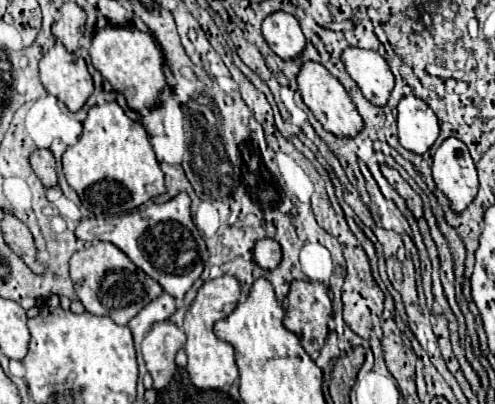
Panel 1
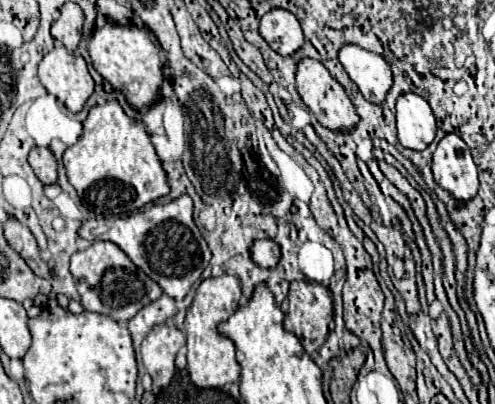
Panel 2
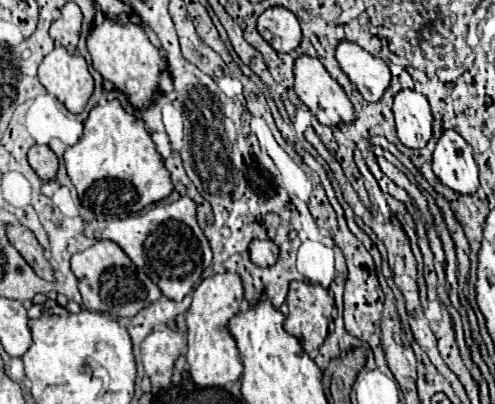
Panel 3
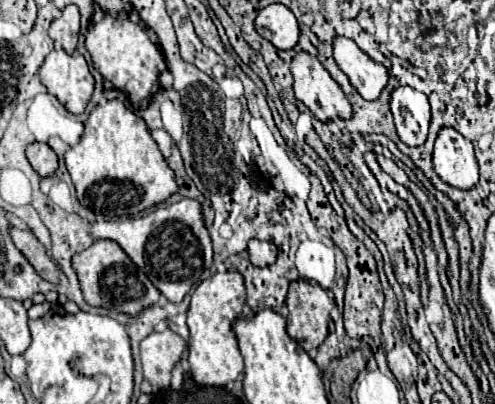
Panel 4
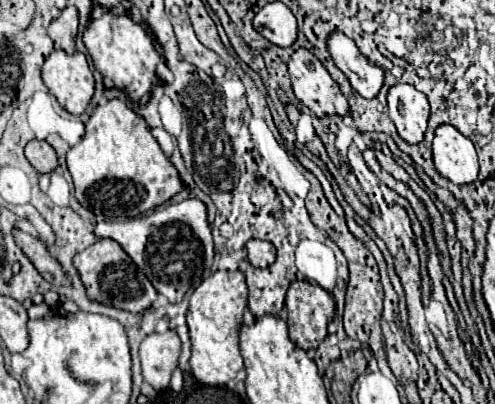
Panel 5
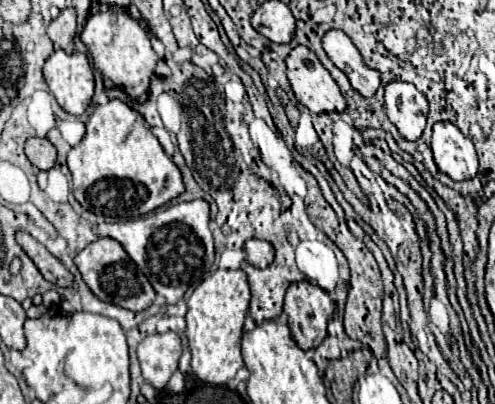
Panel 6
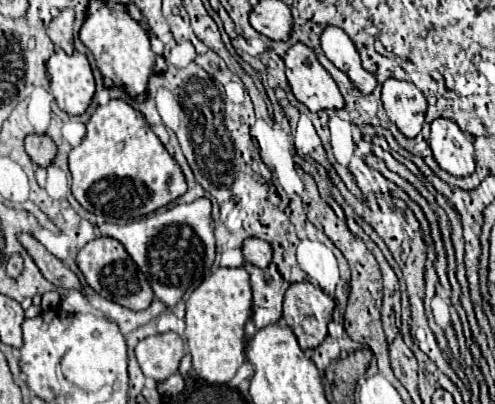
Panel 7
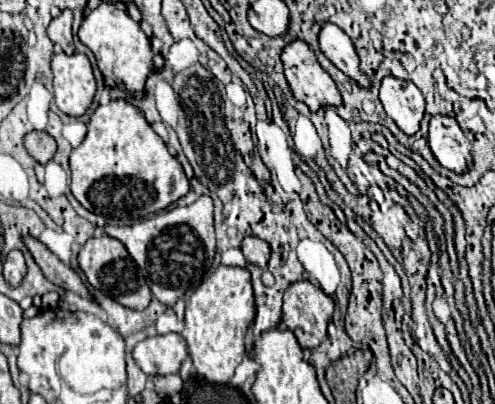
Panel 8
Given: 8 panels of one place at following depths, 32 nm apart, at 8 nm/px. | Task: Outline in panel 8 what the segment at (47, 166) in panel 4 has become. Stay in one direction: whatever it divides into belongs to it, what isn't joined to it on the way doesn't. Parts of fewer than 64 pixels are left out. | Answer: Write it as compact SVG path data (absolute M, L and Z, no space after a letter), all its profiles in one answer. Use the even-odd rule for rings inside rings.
M30 132L28 136L24 136L24 146L26 152L40 164L50 162L56 154L56 142L46 132Z

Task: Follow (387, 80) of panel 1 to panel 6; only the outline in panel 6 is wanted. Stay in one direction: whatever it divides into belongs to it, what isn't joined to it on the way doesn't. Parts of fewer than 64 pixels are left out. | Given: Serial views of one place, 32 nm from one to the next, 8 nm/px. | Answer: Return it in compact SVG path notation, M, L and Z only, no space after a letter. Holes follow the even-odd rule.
M330 30L324 36L324 50L330 60L348 76L354 90L364 98L372 98L380 88L380 72L370 68L354 42L342 30Z

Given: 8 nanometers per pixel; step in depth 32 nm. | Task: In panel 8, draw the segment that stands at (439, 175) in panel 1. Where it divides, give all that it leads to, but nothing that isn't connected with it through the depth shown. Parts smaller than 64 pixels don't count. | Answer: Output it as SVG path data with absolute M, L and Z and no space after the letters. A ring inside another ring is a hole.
M434 116L430 120L428 144L442 168L452 170L456 174L464 174L470 170L472 144L468 142L454 118Z

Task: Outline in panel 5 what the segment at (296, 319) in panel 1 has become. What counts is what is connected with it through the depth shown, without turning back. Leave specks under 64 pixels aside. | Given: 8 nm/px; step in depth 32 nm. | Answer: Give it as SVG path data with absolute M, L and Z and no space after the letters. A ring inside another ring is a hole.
M296 280L288 288L286 308L292 342L304 350L318 348L328 334L326 328L336 308L330 292L320 288L316 282Z

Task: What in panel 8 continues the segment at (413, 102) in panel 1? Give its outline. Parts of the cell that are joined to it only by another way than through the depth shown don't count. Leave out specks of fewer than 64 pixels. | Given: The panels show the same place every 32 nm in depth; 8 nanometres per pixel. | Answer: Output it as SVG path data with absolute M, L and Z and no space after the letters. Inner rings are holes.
M386 76L380 84L380 102L404 134L414 136L420 130L426 100L412 82Z

